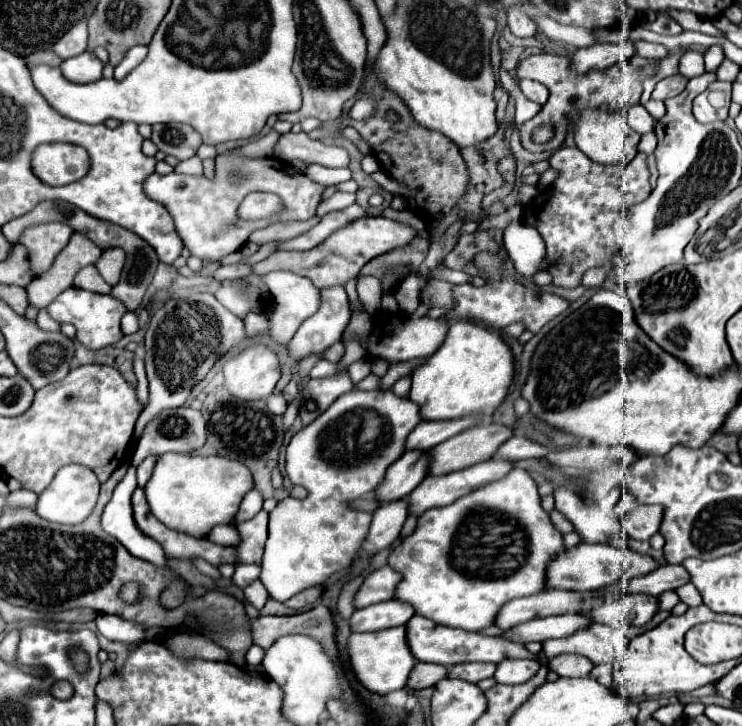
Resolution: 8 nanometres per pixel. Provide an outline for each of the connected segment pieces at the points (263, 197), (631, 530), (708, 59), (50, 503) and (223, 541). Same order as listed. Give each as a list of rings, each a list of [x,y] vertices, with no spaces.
[[[253,192],[245,196],[237,214],[241,220],[263,220],[281,212],[281,198],[267,192]]]
[[[641,506],[621,518],[623,530],[633,540],[649,540],[661,524],[661,506]]]
[[[711,46],[705,54],[705,66],[707,66],[707,72],[715,72],[721,64],[721,60],[725,58],[723,54],[723,48],[721,46]]]
[[[69,464],[57,472],[53,482],[45,492],[39,494],[39,502],[35,512],[43,516],[49,522],[59,522],[59,524],[81,524],[95,508],[99,498],[99,480],[91,468],[79,466],[79,464]]]
[[[221,524],[221,526],[215,526],[209,536],[207,536],[211,542],[215,544],[221,544],[221,546],[235,546],[239,542],[239,534],[237,534],[237,528],[231,526],[231,524]]]

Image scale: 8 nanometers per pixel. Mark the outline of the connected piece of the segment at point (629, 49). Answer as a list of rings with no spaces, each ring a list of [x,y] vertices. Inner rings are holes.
[[[625,40],[619,44],[593,44],[587,48],[575,50],[571,56],[571,68],[577,74],[585,74],[591,70],[605,70],[619,60],[629,60],[635,54],[633,42]]]

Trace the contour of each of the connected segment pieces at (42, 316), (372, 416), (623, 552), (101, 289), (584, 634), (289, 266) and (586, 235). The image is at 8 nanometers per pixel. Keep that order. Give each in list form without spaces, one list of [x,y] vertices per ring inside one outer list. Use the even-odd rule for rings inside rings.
[[[46,308],[41,309],[38,313],[38,317],[36,319],[38,326],[45,331],[60,331],[60,324],[49,317]]]
[[[353,388],[349,394],[345,392],[339,396],[317,420],[291,438],[286,447],[285,473],[294,485],[305,486],[309,496],[305,500],[285,498],[269,514],[269,538],[265,544],[259,578],[271,598],[285,602],[309,586],[321,586],[329,580],[329,576],[345,570],[351,564],[367,536],[371,514],[349,510],[347,502],[377,488],[389,464],[393,464],[405,452],[405,438],[419,422],[419,406],[409,398],[397,398],[391,390],[365,392]]]
[[[579,542],[573,548],[565,548],[561,554],[557,554],[545,572],[547,588],[549,590],[573,590],[573,592],[587,592],[587,590],[599,590],[619,580],[629,580],[641,574],[647,574],[655,570],[659,564],[631,548],[617,548],[613,544],[587,544]]]
[[[97,268],[87,270],[87,276],[79,276],[79,288],[89,290],[89,292],[97,292],[97,294],[109,294],[111,292],[111,286],[105,284],[105,280],[97,272]]]
[[[591,624],[591,628],[573,632],[573,636],[567,638],[545,640],[543,652],[547,658],[559,654],[581,654],[593,660],[593,664],[611,664],[615,660],[611,644],[611,628],[605,624]]]
[[[369,216],[359,218],[345,228],[333,232],[323,244],[315,246],[307,252],[273,252],[263,262],[253,264],[253,272],[271,272],[271,270],[289,270],[301,276],[307,276],[313,280],[317,288],[331,288],[331,286],[345,286],[349,280],[353,280],[359,270],[375,256],[381,256],[385,252],[405,248],[411,244],[411,240],[417,236],[417,230],[409,224],[383,218],[383,216]]]
[[[563,146],[551,154],[549,164],[559,172],[559,178],[551,184],[547,194],[541,192],[537,200],[531,200],[523,206],[523,220],[535,226],[545,240],[547,258],[543,260],[541,270],[553,274],[555,286],[579,286],[587,268],[601,266],[617,254],[613,222],[623,210],[643,202],[651,192],[645,158],[645,154],[637,152],[637,156],[621,168],[597,164],[579,152],[579,148]]]

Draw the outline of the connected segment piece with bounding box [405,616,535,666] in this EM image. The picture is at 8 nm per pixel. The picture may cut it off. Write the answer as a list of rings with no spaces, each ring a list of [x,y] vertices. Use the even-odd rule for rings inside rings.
[[[413,616],[407,626],[407,644],[411,654],[419,662],[433,662],[433,664],[443,664],[443,666],[453,666],[457,662],[501,662],[505,658],[535,658],[523,644],[511,644],[509,640],[503,638],[491,638],[491,636],[481,636],[477,632],[467,632],[459,628],[447,628],[439,626],[433,620],[427,620],[423,616]]]

